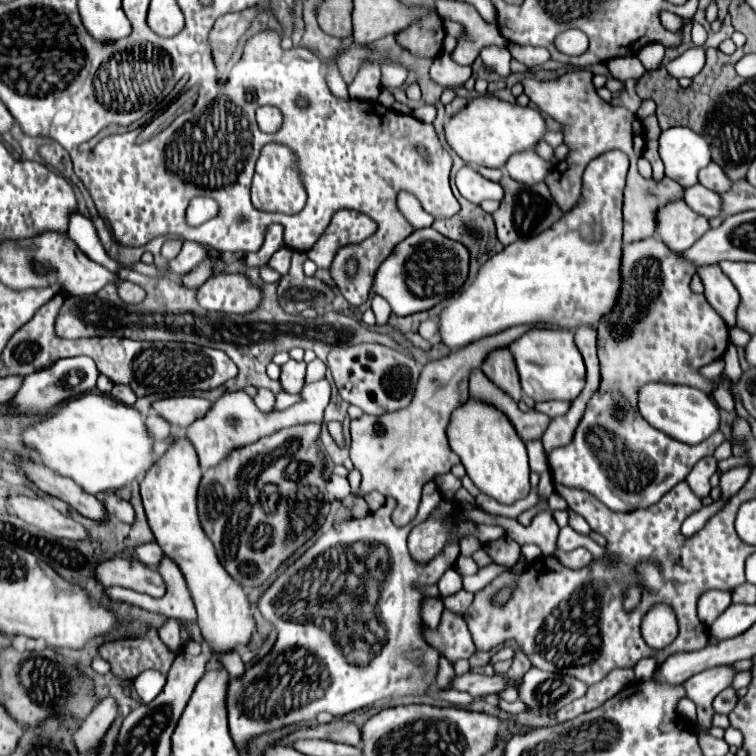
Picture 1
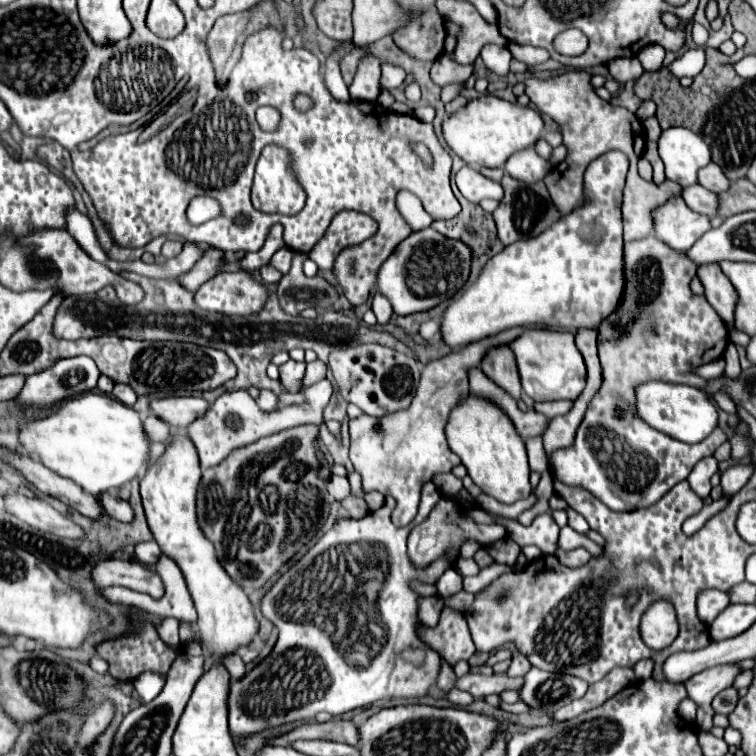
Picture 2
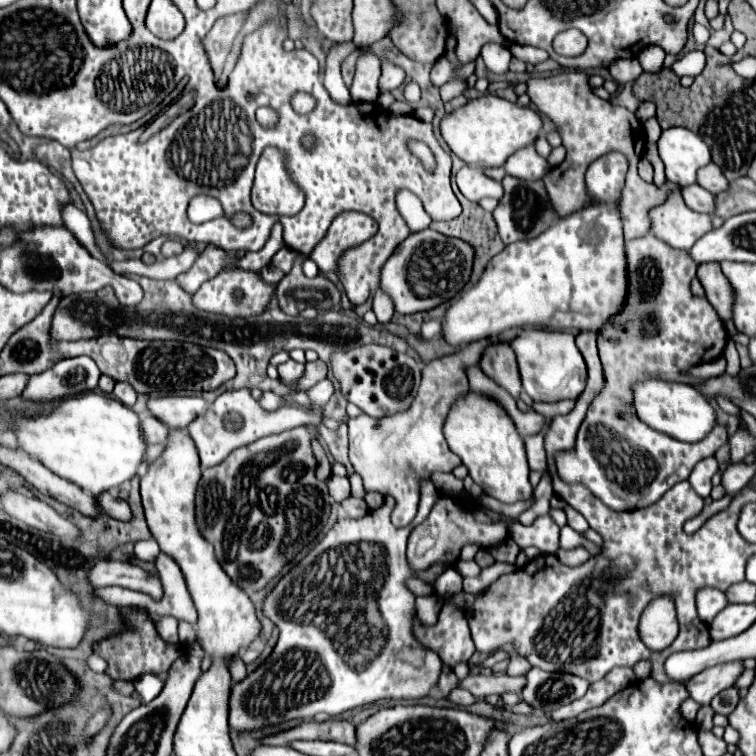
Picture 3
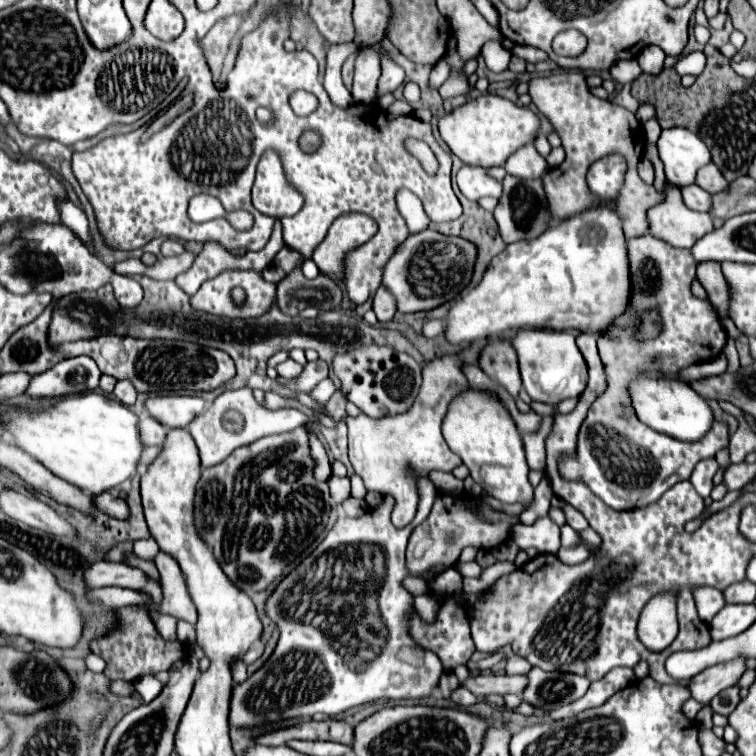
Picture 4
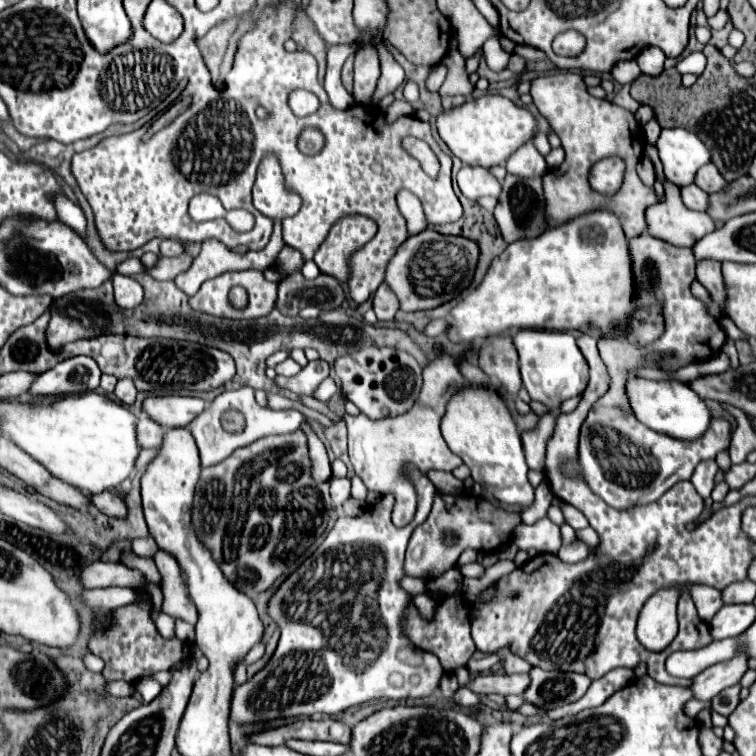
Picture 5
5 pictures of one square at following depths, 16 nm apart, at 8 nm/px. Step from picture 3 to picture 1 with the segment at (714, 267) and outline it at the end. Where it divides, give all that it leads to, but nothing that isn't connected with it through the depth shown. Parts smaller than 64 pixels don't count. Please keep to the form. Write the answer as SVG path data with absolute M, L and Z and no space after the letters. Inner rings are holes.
M712 264L708 268L698 270L702 284L706 288L704 296L710 302L710 306L726 320L728 328L736 326L736 310L740 304L740 294L732 286L730 278L720 270L718 264Z

